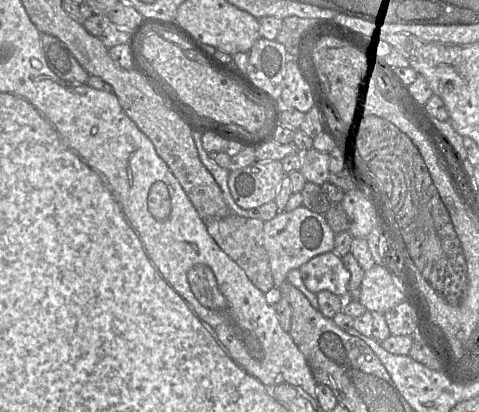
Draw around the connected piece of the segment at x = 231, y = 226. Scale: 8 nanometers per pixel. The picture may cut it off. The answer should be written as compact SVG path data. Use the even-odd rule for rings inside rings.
M231 213L221 219L205 222L208 233L220 249L245 272L255 287L262 293L267 293L275 287L269 257L263 245L264 221Z

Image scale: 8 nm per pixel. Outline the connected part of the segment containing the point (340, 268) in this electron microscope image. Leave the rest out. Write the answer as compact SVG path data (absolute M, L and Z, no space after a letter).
M334 252L318 255L300 267L307 289L314 294L329 291L344 300L350 300L348 284L350 272L342 262L342 256Z

